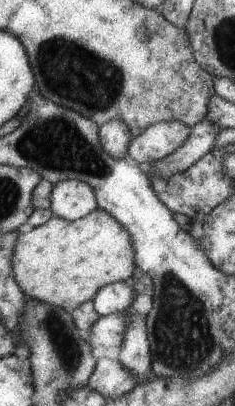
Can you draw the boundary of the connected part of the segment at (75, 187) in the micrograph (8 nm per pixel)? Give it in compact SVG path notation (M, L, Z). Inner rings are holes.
M65 179L53 185L50 209L56 217L76 221L97 208L94 190L86 182Z

